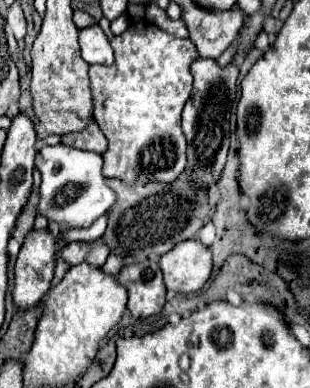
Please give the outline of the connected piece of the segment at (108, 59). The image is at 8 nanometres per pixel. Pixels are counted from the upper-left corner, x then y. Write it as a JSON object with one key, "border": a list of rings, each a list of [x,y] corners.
{"border":[[[100,25],[80,29],[80,49],[82,49],[82,59],[86,63],[94,65],[112,65],[114,63],[114,51],[110,47],[108,37],[100,29]]]}

